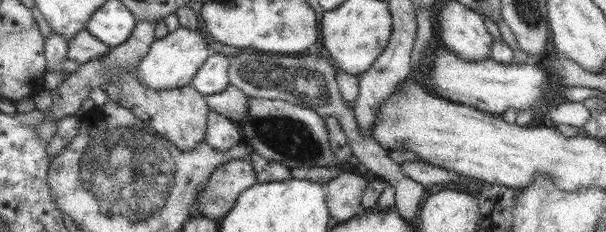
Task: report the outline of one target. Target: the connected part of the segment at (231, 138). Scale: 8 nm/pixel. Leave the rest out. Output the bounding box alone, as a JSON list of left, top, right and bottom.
[204,110,240,152]

